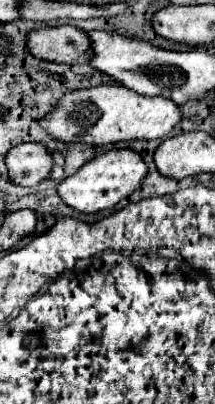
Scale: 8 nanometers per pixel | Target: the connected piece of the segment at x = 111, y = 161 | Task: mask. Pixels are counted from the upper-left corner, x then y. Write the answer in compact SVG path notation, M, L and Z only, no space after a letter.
M113 149L99 153L91 161L87 161L75 175L63 179L57 185L59 197L73 209L81 213L95 213L103 209L111 209L119 203L119 199L129 197L135 189L139 189L143 177L147 175L147 165L139 153L133 149Z

